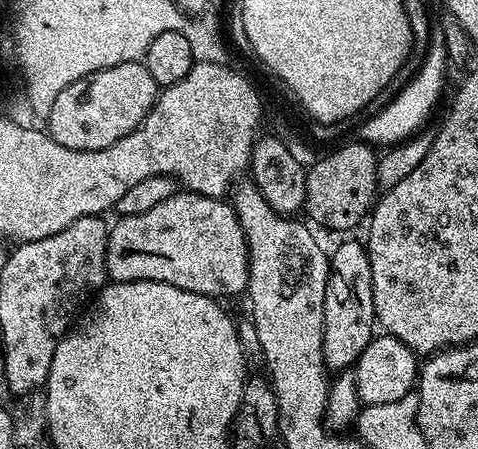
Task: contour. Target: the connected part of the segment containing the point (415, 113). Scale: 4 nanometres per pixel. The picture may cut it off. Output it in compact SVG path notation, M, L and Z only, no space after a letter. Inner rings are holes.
M433 28L430 33L429 47L417 70L416 77L412 79L398 93L395 98L385 106L380 113L365 118L360 129L359 138L376 147L394 146L423 130L434 107L437 105L446 81L446 69L448 67L448 45L445 33Z

